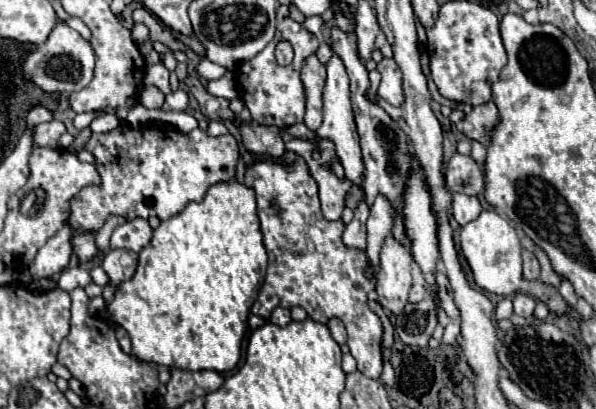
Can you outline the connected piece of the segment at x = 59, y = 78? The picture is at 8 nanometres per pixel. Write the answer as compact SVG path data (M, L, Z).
M57 22L53 32L49 34L49 40L25 58L21 70L23 70L25 78L33 80L45 92L71 94L71 92L83 90L91 82L93 66L95 66L95 54L91 50L89 42L83 40L81 34L73 28L69 28L65 22Z

